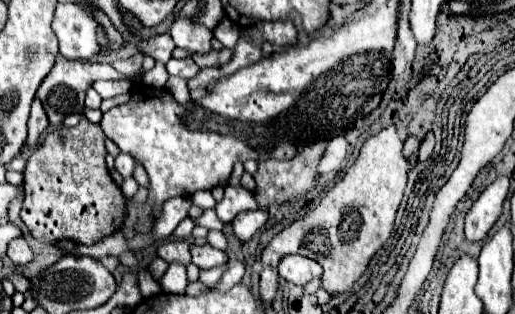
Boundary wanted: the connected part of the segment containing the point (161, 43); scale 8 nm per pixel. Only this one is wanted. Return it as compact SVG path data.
M165 32L161 36L155 36L149 42L141 42L141 52L153 56L155 60L159 60L163 64L171 58L173 50L175 50L175 42L171 40L171 34L169 32Z

